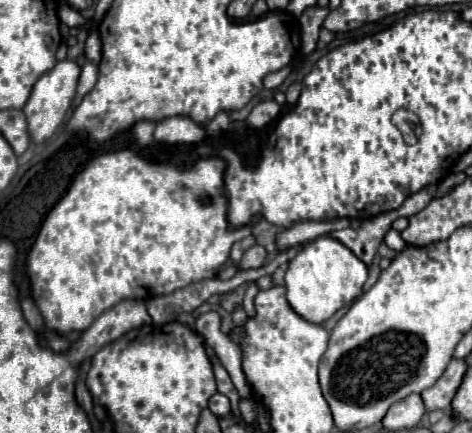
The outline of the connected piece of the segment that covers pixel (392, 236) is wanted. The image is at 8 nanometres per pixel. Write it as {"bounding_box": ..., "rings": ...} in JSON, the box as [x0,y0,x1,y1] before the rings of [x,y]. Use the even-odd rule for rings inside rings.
{"bounding_box":[386,229,406,251],"rings":[[[390,229],[390,231],[386,233],[386,245],[388,245],[390,249],[394,249],[394,251],[402,251],[402,249],[406,247],[404,239],[400,237],[400,233],[398,233],[396,229]]]}

